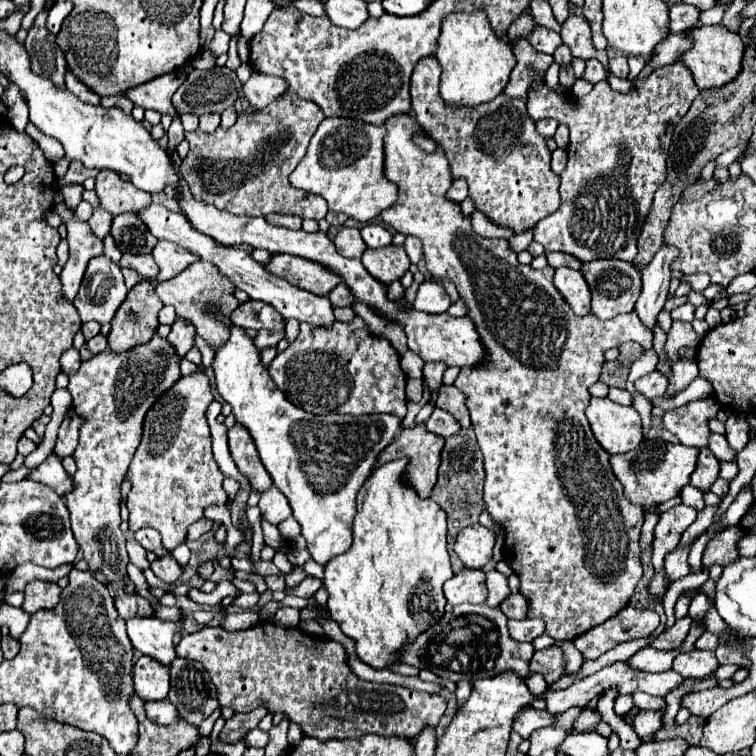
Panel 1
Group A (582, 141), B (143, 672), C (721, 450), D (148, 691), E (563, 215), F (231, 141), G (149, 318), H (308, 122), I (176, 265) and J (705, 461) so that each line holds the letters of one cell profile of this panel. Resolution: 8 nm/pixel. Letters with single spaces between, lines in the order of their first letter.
A E
B D
C
F H
G
I
J

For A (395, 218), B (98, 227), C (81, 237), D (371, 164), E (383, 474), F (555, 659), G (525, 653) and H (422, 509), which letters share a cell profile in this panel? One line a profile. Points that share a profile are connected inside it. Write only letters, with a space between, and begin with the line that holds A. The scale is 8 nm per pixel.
A
B
C
D
E H
F
G

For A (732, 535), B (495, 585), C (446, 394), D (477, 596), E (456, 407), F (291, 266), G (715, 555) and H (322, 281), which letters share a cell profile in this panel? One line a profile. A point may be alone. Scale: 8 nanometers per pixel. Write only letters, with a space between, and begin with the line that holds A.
A G
B
C E
D
F H

